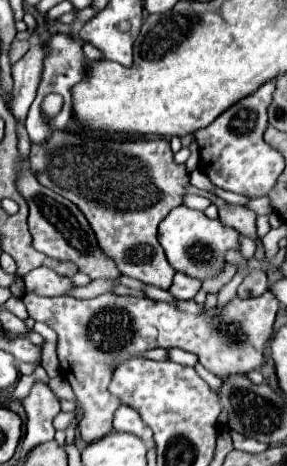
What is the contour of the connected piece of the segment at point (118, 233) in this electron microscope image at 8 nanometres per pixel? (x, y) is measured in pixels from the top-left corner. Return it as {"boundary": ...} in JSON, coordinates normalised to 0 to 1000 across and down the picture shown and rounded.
{"boundary":[[[195,281],[167,298],[167,311],[139,311],[139,320],[111,320],[105,354],[111,354],[111,367],[125,371],[125,384],[153,401],[209,414],[216,423],[251,431],[293,457],[321,496],[341,509],[355,539],[383,543],[383,552],[404,560],[425,590],[446,590],[460,599],[488,599],[495,607],[544,612],[557,620],[585,620],[599,612],[599,594],[613,582],[585,569],[571,539],[551,521],[551,509],[544,509],[551,504],[551,479],[606,444],[627,444],[641,436],[641,418],[676,414],[676,418],[704,418],[704,423],[732,427],[760,444],[760,466],[780,483],[822,487],[836,500],[850,500],[878,513],[899,509],[892,504],[892,479],[885,479],[892,457],[871,453],[864,444],[843,444],[843,440],[801,440],[801,436],[774,431],[767,423],[753,423],[725,410],[697,410],[676,397],[662,397],[648,354],[606,350],[606,328],[592,320],[592,303],[564,298],[564,294],[530,294],[516,303],[411,307],[411,303],[314,298],[314,294],[244,290],[230,281]]]}

